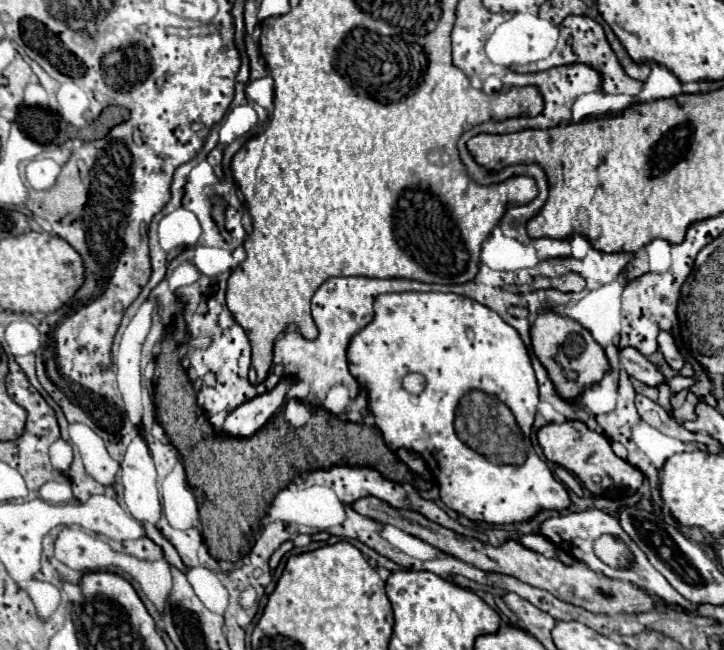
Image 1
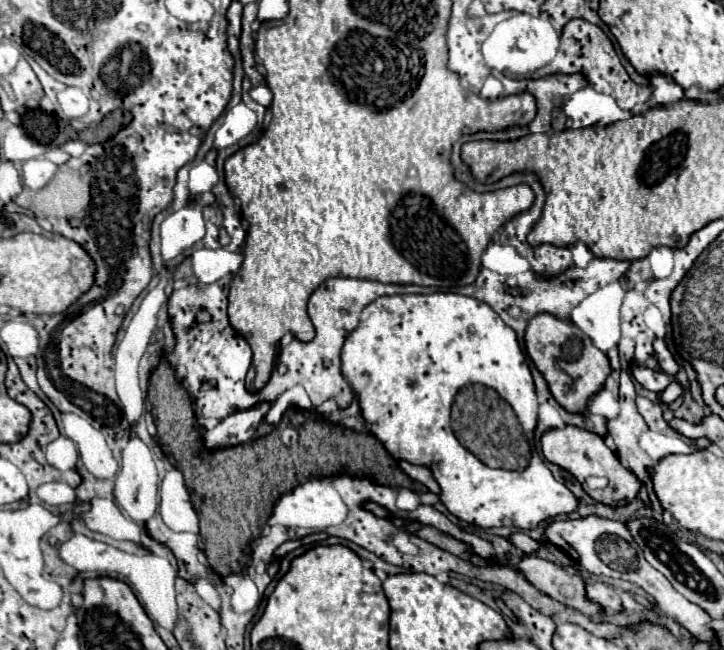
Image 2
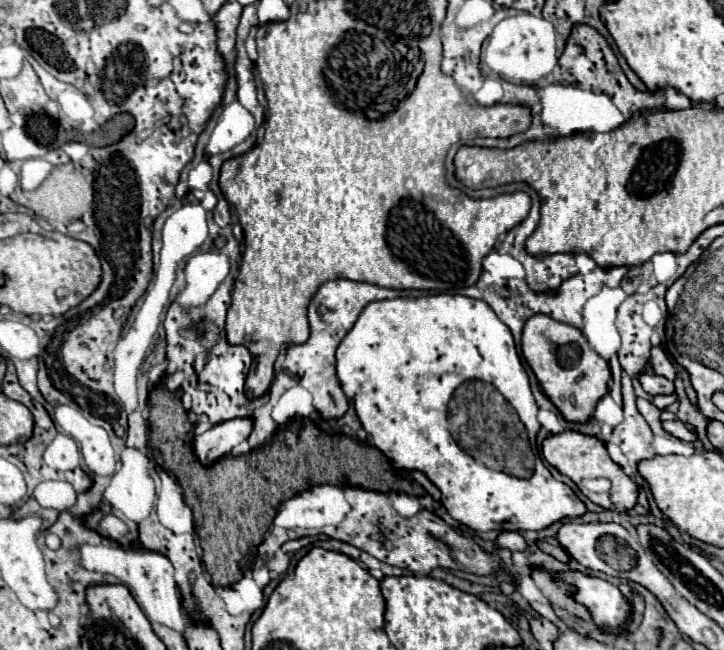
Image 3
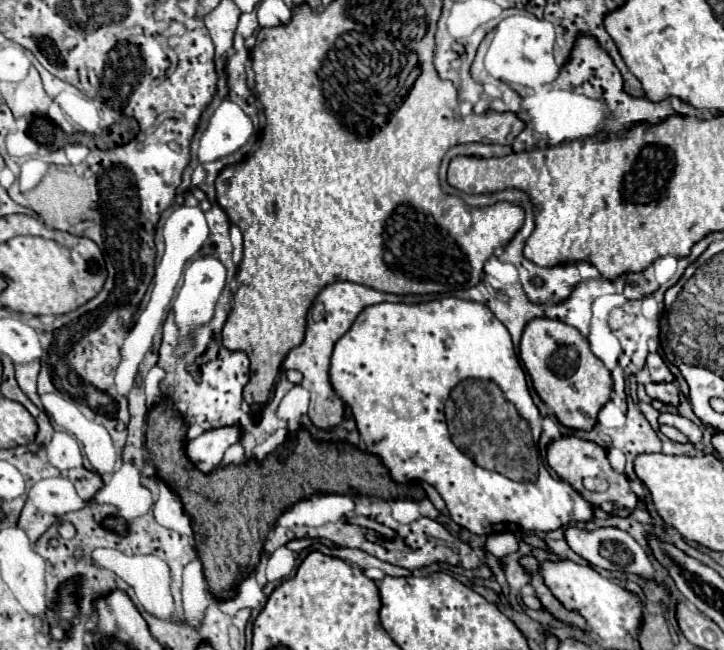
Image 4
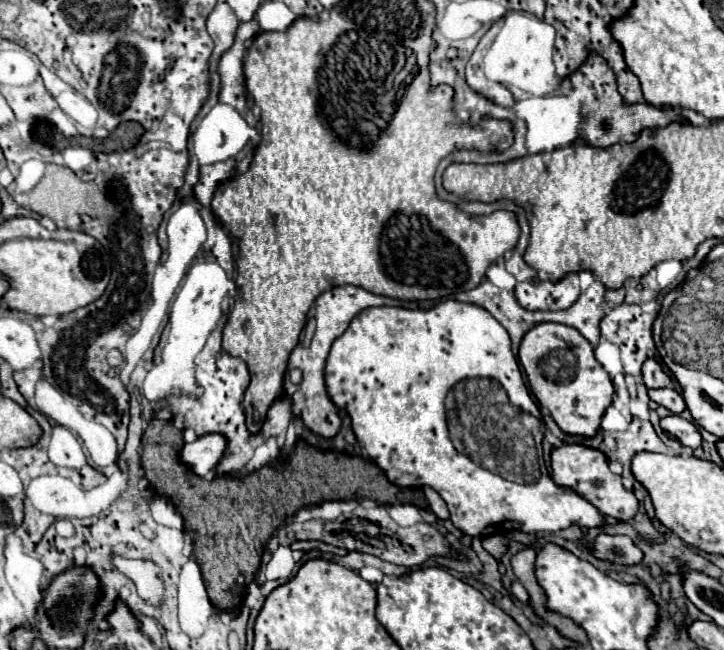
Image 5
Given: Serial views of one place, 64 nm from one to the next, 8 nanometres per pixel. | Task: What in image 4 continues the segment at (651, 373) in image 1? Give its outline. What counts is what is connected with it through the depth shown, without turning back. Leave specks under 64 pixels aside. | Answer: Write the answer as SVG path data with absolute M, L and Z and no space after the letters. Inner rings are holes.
M646 384L646 394L650 398L658 398L666 404L678 404L678 386L676 384Z

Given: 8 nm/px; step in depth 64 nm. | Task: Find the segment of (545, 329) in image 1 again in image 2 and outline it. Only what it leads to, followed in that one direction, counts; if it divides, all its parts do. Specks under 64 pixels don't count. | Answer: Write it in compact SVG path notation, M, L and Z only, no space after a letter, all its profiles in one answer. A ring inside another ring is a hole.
M538 314L526 328L526 350L542 376L546 378L552 396L568 410L580 412L586 408L588 398L598 392L610 374L610 362L600 352L588 334L576 328L568 320L560 320L552 314Z

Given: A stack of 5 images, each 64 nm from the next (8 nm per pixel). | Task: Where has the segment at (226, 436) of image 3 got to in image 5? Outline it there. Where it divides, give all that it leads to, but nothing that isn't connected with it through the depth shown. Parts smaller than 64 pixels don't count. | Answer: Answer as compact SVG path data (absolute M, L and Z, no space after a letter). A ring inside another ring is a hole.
M220 434L200 436L194 442L184 444L180 458L194 474L208 476L212 468L216 468L216 464L220 462L226 446L228 446L228 440L224 440L224 436Z

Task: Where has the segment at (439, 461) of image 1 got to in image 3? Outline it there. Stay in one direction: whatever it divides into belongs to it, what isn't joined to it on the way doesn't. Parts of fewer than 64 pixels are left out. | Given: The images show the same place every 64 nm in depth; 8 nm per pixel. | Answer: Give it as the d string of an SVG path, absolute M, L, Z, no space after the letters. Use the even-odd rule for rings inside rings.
M434 294L370 302L362 310L354 328L340 342L336 350L336 370L344 394L354 402L356 414L368 432L368 444L380 448L402 476L406 476L408 470L424 472L440 488L442 506L454 520L466 524L468 528L478 532L542 530L552 522L576 518L586 512L586 506L580 502L574 490L564 482L558 482L540 458L536 458L536 468L530 478L508 476L478 464L456 444L448 430L448 402L454 390L466 380L494 384L498 392L516 408L520 420L526 426L528 437L534 439L540 429L536 418L538 406L530 390L530 378L516 350L512 332L484 300L458 294Z

